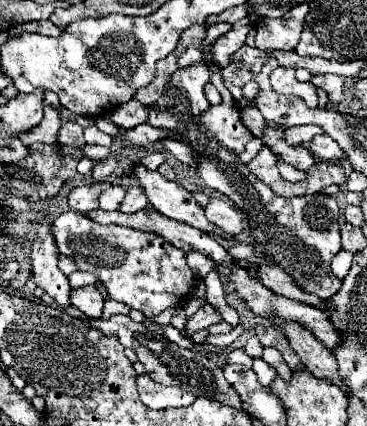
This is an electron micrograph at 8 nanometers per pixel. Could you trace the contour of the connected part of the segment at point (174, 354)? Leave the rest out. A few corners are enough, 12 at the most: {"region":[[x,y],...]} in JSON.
{"region":[[128,315],[84,321],[136,351],[146,373],[240,407],[204,353],[182,349]]}

